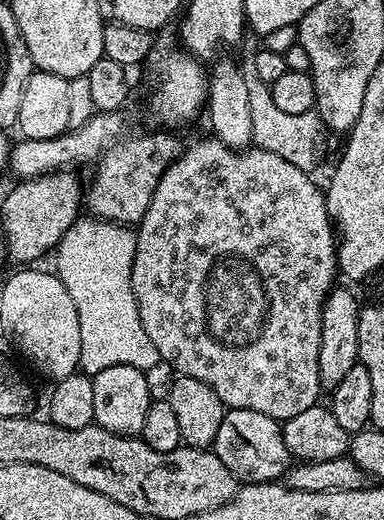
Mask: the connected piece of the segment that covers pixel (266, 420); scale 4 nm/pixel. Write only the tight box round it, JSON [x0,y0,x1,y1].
[211,408,293,483]

